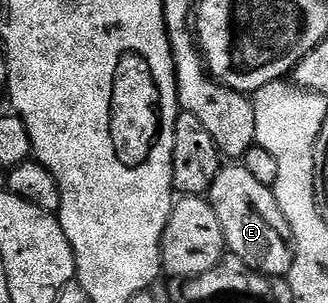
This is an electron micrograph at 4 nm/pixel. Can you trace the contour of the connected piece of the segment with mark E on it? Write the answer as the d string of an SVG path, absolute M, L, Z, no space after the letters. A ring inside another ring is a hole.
M224 166L214 178L206 199L212 205L214 214L218 214L224 247L231 255L242 258L242 262L250 266L252 271L261 272L269 278L287 277L292 268L292 238L286 218L282 210L278 210L276 196L269 185L258 182L258 178L254 178L254 174L242 166Z

